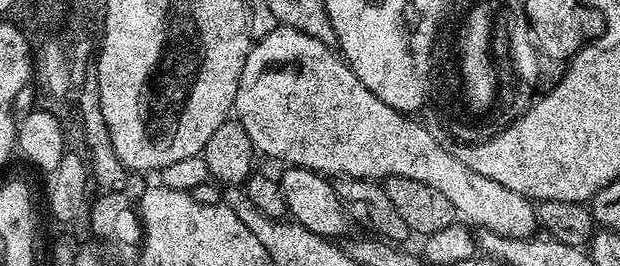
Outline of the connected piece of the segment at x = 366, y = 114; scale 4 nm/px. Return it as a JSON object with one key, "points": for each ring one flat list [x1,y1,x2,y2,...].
{"points":[[279,26,276,30,272,30,272,34,268,34,268,38,260,38,251,47,248,58,244,62,244,70,240,74,240,86,236,90,232,112,244,126,244,130,248,130,248,138,252,138,255,149,261,155,263,152,264,155,271,156,274,160,283,160,283,165,295,168,311,168,313,172,321,172,327,178,351,176,352,178,375,182,385,182,390,176,412,178,419,182,428,183,433,189,440,190,449,199,455,213,463,221,473,225,475,229,495,232,504,238,520,238,521,240,529,240,539,231,538,213,535,205,526,196,516,194,516,190,508,190,504,186,500,186,500,182,492,182,492,178,484,178,484,174,476,174,473,163,461,160,456,154,448,154,448,150,444,150,444,146,440,146,440,142,436,142,436,138,432,138,432,134,428,134,425,123,418,121,417,124,414,118,411,118,407,113,392,110,392,106,380,102,380,98,376,98,376,94,372,94,372,90,368,90,368,86,364,86,360,82,360,78,356,78,356,74,351,70,350,65,342,59,341,55,331,45,320,42,300,30]]}

